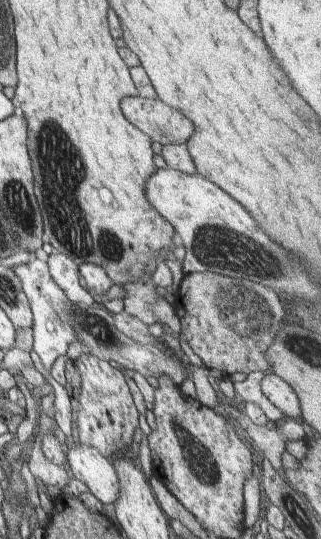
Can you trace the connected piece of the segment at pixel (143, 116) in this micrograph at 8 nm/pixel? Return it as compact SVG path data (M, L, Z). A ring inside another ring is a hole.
M124 97L121 109L128 122L162 145L184 144L195 129L189 118L159 98Z

